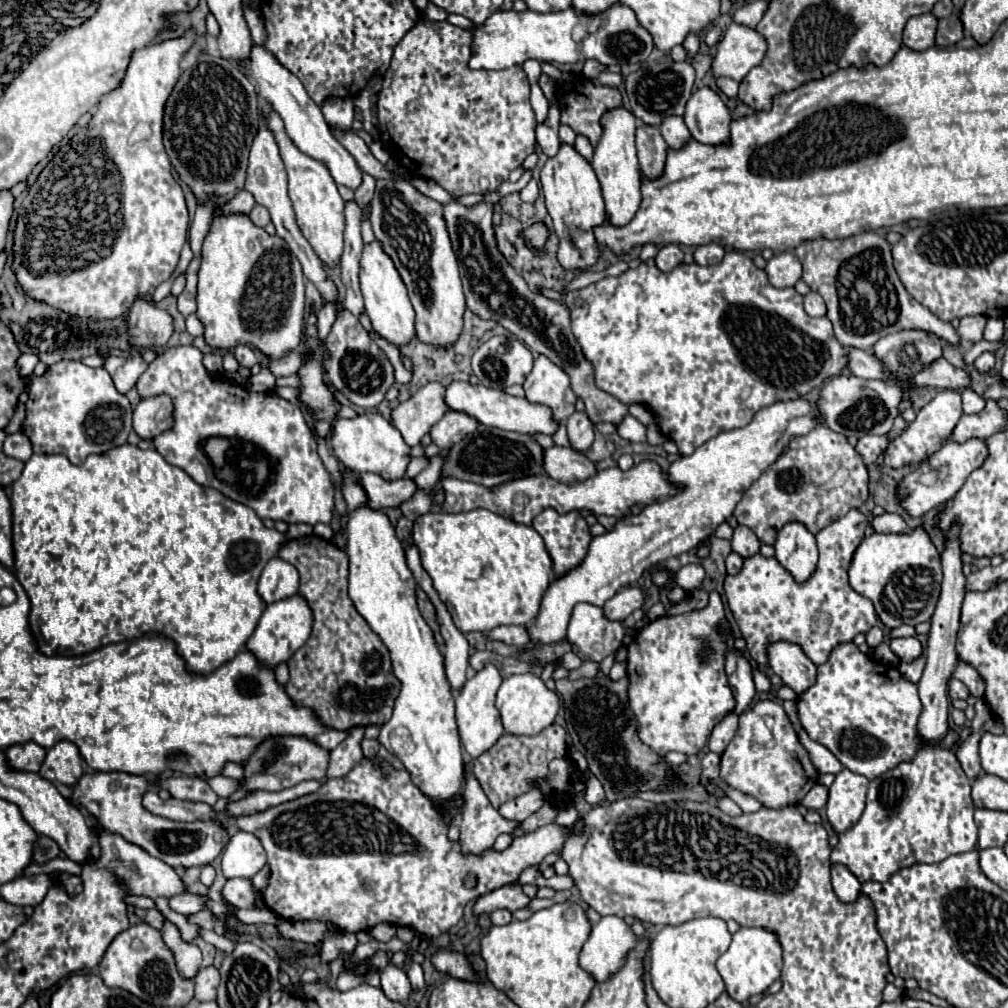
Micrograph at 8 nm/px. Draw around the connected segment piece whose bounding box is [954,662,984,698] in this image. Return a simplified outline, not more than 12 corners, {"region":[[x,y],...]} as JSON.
{"region":[[958,662],[954,678],[974,698],[984,696],[984,680],[972,666]]}

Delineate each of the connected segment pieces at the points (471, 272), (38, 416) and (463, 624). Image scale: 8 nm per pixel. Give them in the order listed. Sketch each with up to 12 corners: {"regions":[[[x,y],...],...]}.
{"regions":[[[492,204],[442,206],[466,306],[570,376],[594,424],[628,404],[600,390],[570,310],[498,250]],[[104,368],[32,380],[22,432],[82,464],[126,444],[132,406]],[[488,510],[414,522],[460,632],[530,624],[554,568]]]}

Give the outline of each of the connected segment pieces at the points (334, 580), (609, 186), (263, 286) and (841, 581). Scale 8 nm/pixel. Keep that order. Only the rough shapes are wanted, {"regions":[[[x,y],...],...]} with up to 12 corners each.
{"regions":[[[288,540],[314,614],[286,694],[324,728],[384,726],[400,682],[348,598],[348,556]],[[602,118],[592,168],[612,226],[626,226],[642,202],[636,118]],[[218,210],[196,316],[212,350],[282,360],[304,274],[280,236]],[[850,510],[816,534],[796,584],[776,558],[726,576],[730,610],[760,672],[768,646],[820,666],[878,618],[846,574],[866,526]]]}

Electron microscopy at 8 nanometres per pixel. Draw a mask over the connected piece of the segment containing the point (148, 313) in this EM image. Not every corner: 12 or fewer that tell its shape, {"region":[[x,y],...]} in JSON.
{"region":[[138,298],[128,310],[130,346],[162,348],[172,316]]}

